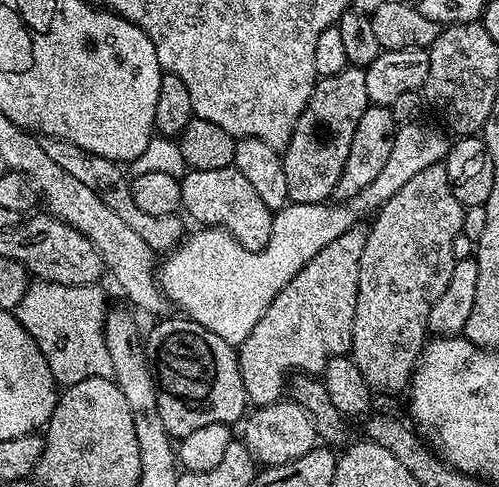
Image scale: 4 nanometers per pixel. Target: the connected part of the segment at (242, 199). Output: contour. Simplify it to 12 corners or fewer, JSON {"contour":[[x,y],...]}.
{"contour":[[232,166],[191,170],[182,211],[261,252],[273,210]]}

